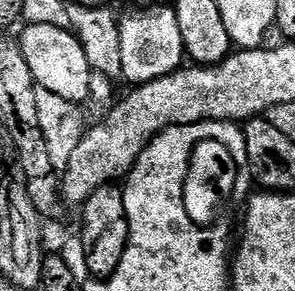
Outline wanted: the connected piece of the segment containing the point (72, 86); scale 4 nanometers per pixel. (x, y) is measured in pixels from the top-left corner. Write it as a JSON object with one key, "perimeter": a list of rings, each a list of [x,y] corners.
{"perimeter":[[[50,24],[25,25],[23,29],[24,35],[19,35],[18,38],[20,51],[26,64],[30,64],[30,72],[37,87],[46,92],[54,92],[54,96],[62,96],[62,100],[84,104],[92,90],[94,71],[72,30],[54,28]]]}

